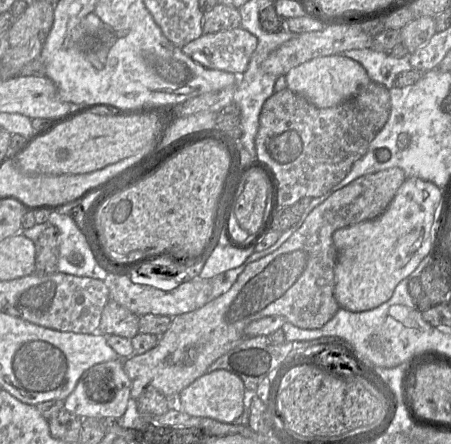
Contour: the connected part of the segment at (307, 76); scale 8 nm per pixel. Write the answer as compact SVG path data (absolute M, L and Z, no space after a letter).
M343 54L316 57L293 67L285 77L289 90L318 108L337 106L355 96L371 82L365 68Z

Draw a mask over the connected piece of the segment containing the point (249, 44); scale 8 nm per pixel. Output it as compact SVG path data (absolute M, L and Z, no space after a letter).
M238 27L215 33L203 33L180 49L193 60L203 55L205 68L240 76L247 70L257 43L258 40L253 34Z

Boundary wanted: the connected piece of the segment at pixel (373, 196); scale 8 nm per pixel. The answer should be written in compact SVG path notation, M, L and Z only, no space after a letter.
M398 167L355 179L315 207L301 227L276 251L250 263L226 293L195 311L173 317L170 327L160 336L154 348L144 354L123 359L124 370L131 381L131 407L148 387L155 388L166 397L178 396L184 388L205 374L214 361L236 347L246 337L245 328L255 320L279 315L285 317L293 325L304 329L315 329L325 325L340 308L334 296L337 262L337 251L333 243L334 232L380 216L405 180L404 171Z

